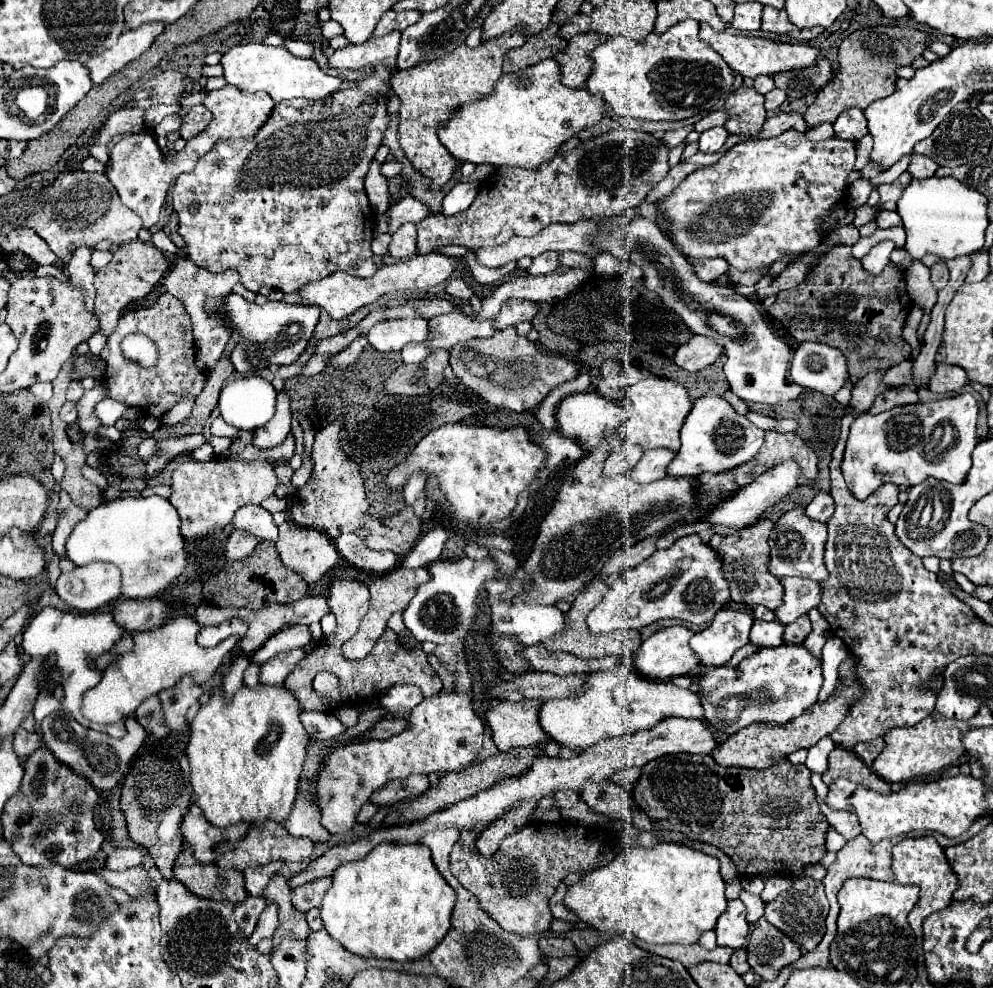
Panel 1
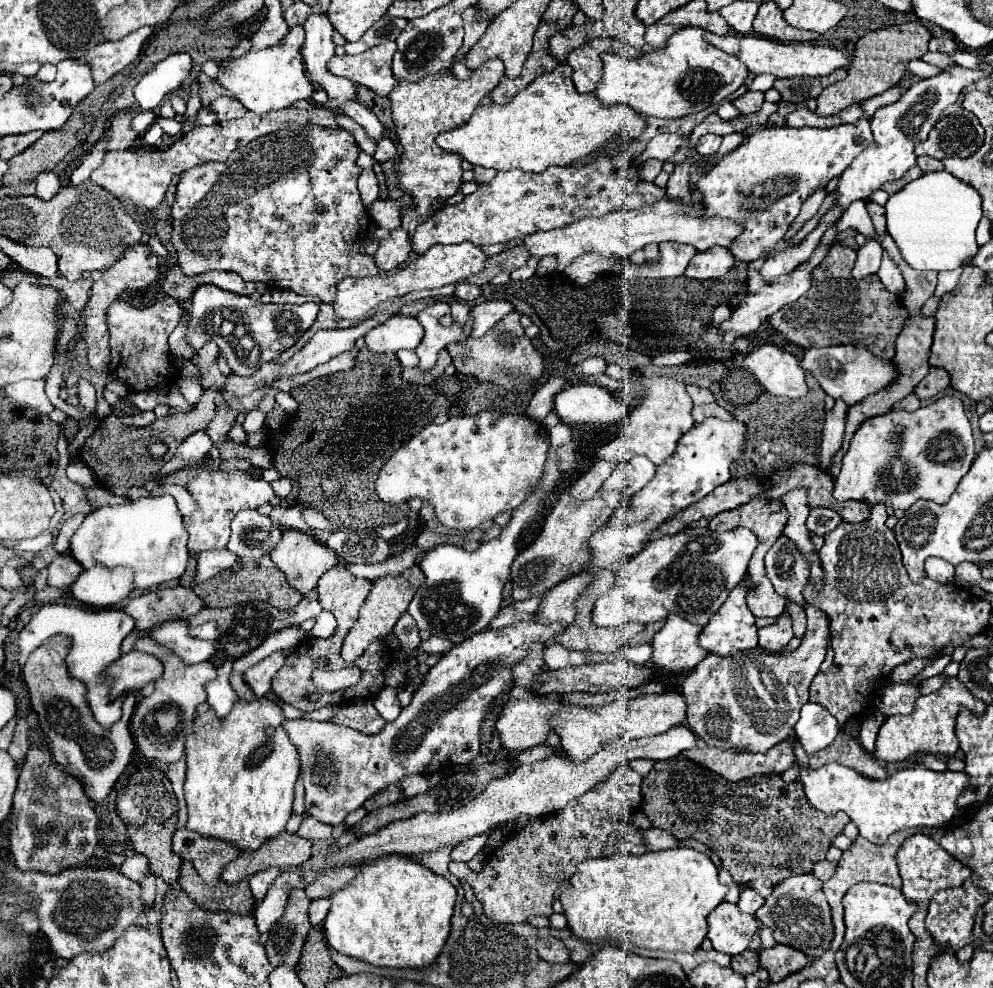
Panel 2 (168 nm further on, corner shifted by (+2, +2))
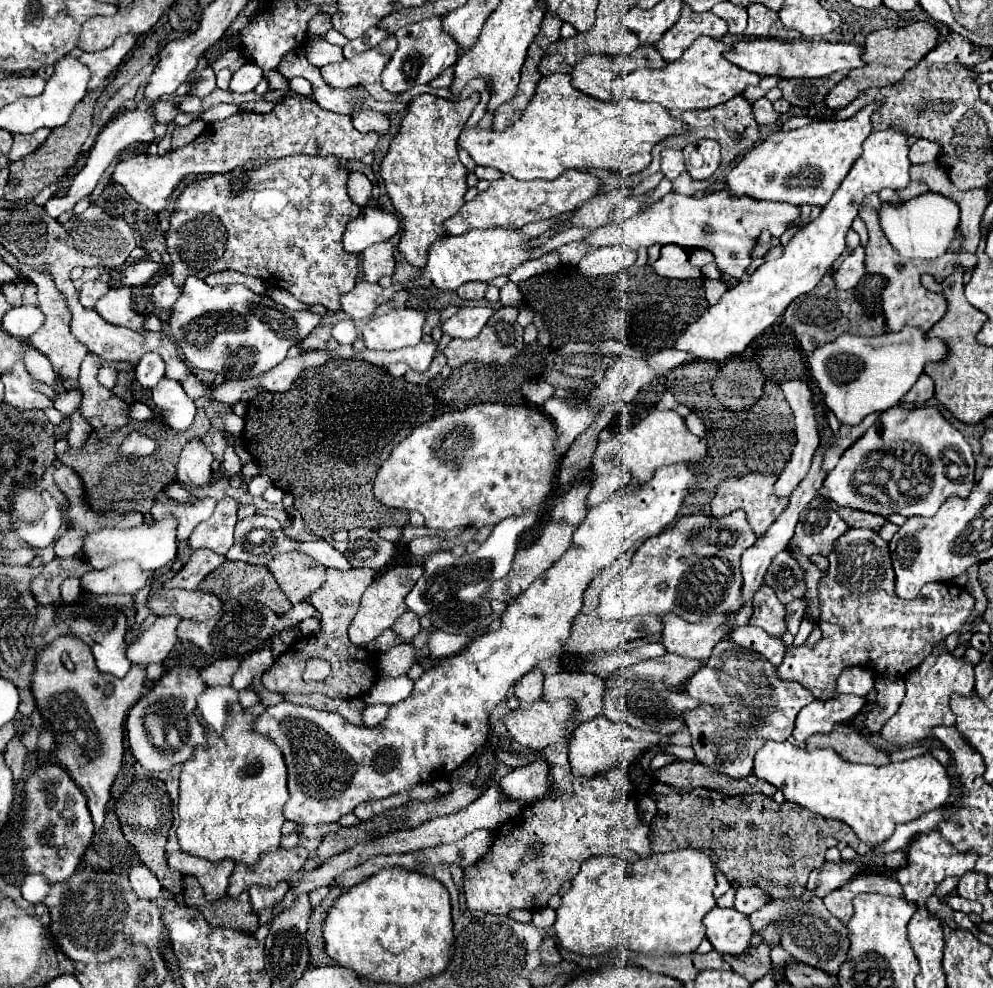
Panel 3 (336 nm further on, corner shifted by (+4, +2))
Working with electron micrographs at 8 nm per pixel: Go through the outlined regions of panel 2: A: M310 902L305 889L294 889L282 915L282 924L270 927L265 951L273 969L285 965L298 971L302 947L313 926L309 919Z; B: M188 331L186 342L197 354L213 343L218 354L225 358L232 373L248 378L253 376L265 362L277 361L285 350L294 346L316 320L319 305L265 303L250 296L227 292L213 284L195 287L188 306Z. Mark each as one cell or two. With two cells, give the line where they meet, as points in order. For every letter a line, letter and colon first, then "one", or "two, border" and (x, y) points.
A: one
B: one

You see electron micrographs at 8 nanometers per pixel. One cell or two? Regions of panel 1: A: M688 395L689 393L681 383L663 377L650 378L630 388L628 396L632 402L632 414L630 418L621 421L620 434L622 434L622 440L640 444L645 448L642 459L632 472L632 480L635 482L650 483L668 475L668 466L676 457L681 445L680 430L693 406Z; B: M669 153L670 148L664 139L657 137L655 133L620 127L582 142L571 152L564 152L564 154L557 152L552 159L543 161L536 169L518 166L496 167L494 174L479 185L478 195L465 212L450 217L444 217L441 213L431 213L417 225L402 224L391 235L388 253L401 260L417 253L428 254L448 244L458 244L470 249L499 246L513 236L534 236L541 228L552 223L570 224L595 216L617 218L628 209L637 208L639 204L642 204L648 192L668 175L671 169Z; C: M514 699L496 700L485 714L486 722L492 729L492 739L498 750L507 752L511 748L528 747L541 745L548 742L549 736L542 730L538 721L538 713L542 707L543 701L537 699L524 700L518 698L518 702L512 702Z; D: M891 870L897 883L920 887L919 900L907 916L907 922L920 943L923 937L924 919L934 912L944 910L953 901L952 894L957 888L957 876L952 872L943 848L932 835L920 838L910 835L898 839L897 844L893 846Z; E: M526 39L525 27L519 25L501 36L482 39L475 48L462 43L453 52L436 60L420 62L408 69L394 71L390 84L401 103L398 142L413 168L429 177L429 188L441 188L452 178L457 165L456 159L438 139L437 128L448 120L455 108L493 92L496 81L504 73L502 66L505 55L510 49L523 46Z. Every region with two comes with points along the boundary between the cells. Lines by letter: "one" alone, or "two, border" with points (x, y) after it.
A: two, border (645, 450), (651, 447), (664, 446), (676, 452)
B: two, border (417, 225), (416, 239), (417, 252)
C: one
D: one
E: one

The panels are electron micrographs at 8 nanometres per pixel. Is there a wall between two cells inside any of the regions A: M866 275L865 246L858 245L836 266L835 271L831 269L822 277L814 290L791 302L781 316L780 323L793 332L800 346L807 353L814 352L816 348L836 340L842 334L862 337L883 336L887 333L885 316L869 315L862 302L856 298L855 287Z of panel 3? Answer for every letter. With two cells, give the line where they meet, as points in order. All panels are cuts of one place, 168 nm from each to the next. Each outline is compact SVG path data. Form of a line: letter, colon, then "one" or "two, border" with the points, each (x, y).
A: two, border (834, 271), (832, 273), (832, 280), (837, 288), (854, 289)

